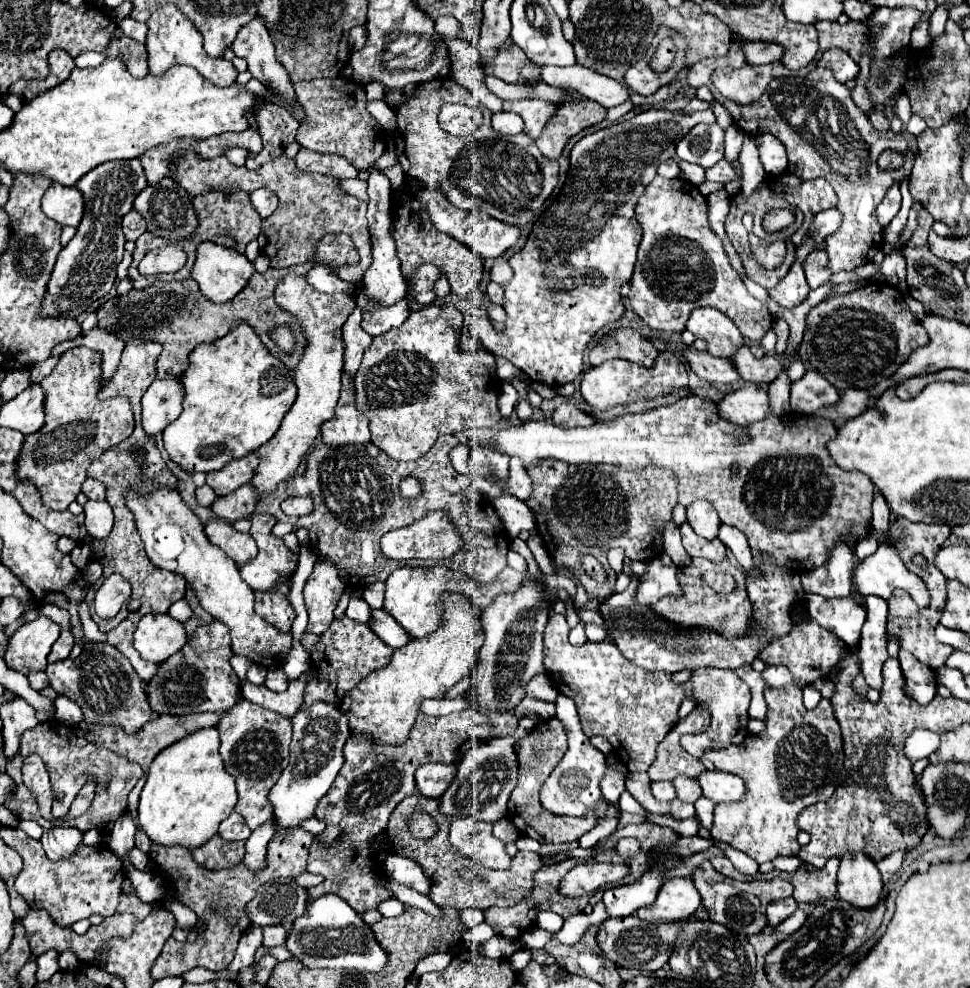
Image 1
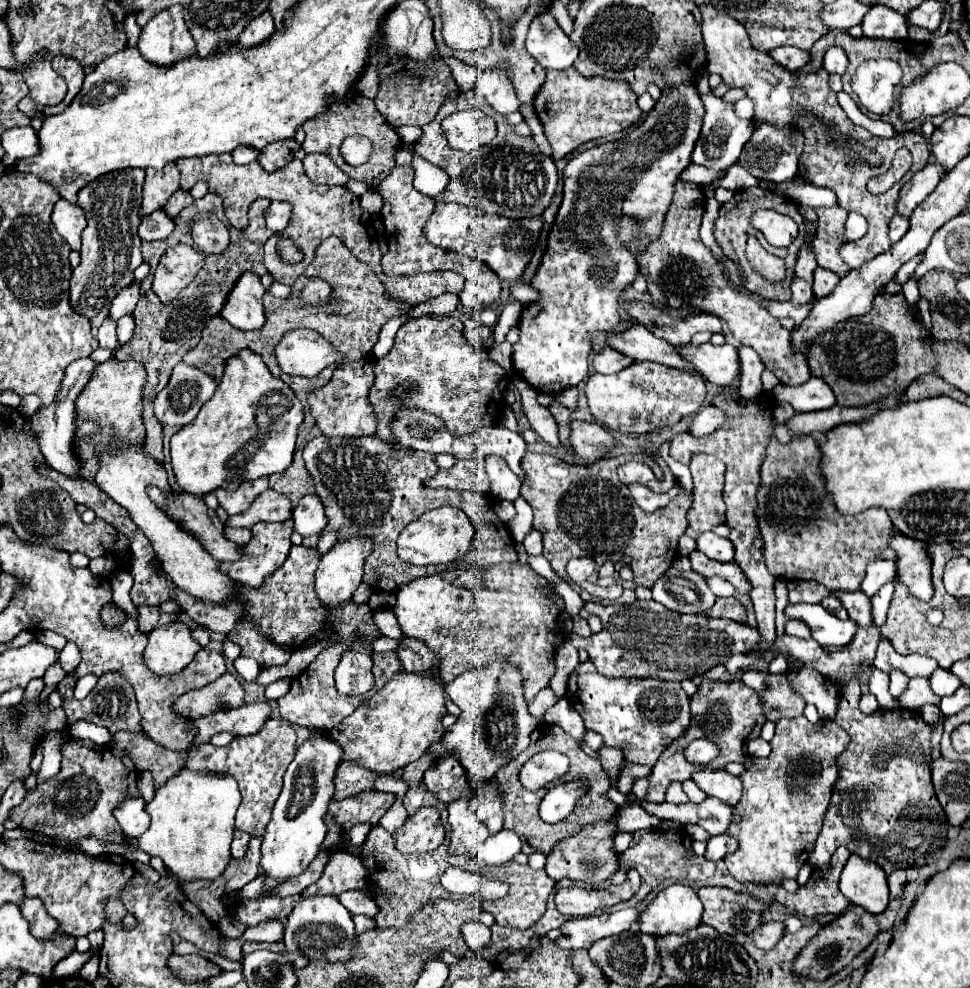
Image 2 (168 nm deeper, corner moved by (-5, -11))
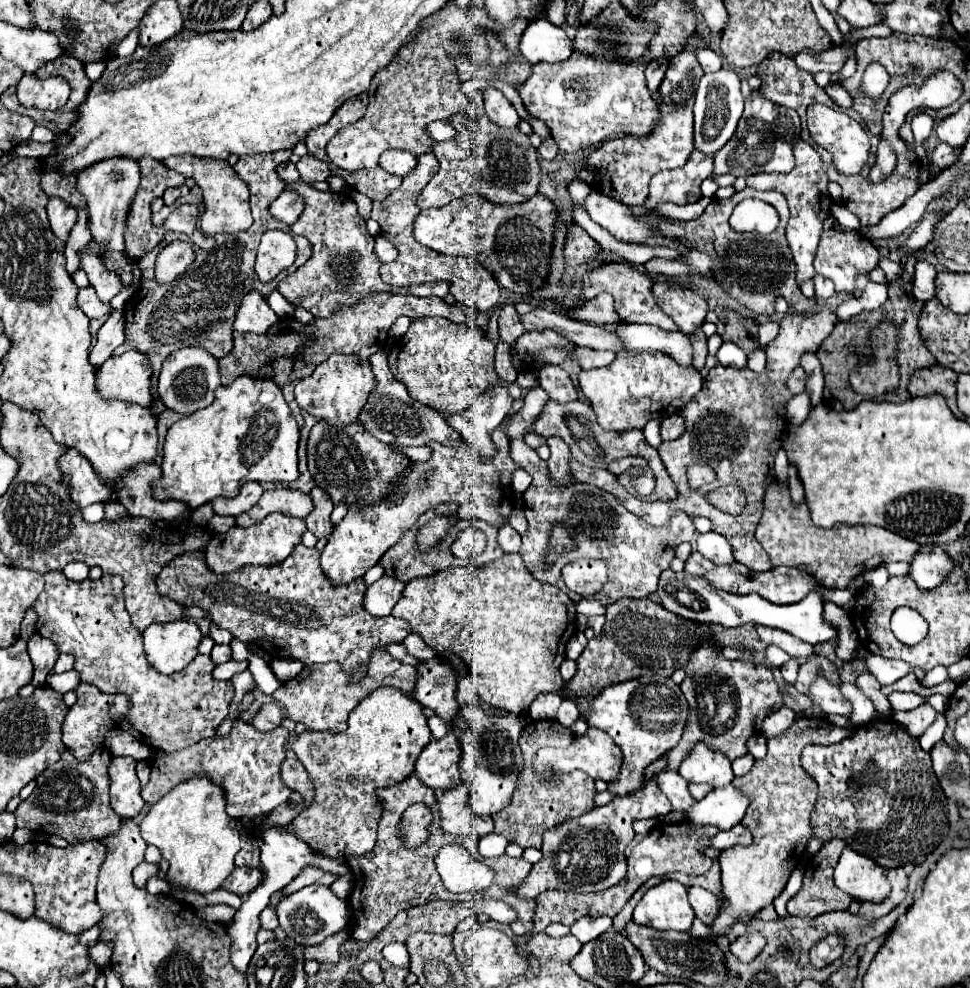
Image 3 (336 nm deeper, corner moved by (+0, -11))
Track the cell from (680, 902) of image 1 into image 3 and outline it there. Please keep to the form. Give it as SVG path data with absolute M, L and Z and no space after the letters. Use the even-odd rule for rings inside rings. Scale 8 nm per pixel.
M665 880L645 892L633 910L637 924L655 930L687 932L693 924L693 908L687 902L687 888L675 880Z

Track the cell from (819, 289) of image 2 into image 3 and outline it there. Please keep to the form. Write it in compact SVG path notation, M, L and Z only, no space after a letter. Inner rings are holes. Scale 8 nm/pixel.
M815 274L815 296L817 298L831 298L835 294L833 282L821 274Z

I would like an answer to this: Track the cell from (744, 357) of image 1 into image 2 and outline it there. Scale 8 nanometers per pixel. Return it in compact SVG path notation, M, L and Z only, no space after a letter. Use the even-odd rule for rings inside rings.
M724 344L724 346L680 346L680 354L688 356L700 372L704 372L704 378L708 382L714 382L718 386L732 386L740 380L740 356L738 348Z

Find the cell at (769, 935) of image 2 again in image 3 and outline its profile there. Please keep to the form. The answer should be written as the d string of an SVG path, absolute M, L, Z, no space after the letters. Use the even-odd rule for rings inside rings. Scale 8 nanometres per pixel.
M749 932L749 934L743 934L737 940L733 940L729 950L739 962L751 962L763 950L763 944L765 944L765 940L759 932Z

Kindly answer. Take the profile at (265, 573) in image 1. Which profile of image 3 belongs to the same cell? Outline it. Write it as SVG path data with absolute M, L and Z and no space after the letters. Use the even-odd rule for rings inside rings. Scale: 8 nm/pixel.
M271 514L255 526L249 526L249 528L233 526L225 534L213 534L213 538L207 546L207 552L205 552L205 560L207 560L207 566L219 574L239 570L245 564L273 566L273 564L283 562L293 552L293 548L301 542L301 534L305 530L307 530L307 526L305 526L303 518L291 518L285 514Z

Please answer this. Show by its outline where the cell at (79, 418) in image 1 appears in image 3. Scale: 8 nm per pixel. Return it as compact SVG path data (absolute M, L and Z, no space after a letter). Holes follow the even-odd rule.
M129 350L121 356L111 356L99 366L99 390L107 400L127 400L151 406L151 376L153 368L149 356Z

